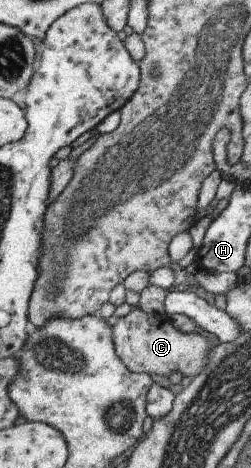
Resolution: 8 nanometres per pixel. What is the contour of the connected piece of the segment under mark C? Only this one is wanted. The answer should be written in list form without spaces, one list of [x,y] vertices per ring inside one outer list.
[[[138,308],[130,310],[126,316],[118,318],[113,326],[115,350],[132,373],[151,373],[168,376],[169,372],[177,370],[182,376],[191,377],[200,371],[207,361],[207,354],[213,347],[206,336],[183,334],[175,330],[166,317],[150,318]]]

